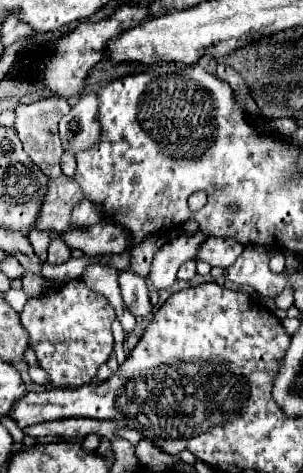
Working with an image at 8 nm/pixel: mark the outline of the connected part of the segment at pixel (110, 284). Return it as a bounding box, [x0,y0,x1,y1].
[80,264,136,332]

